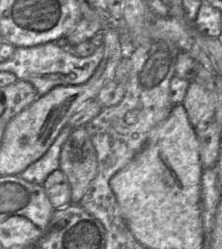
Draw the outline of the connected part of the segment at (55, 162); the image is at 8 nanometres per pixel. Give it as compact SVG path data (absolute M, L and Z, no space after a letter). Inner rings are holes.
M64 126L47 152L40 159L32 163L22 173L20 173L20 178L31 183L43 185L47 177L53 171L60 168L59 158L61 148L69 137L70 132L71 128Z

